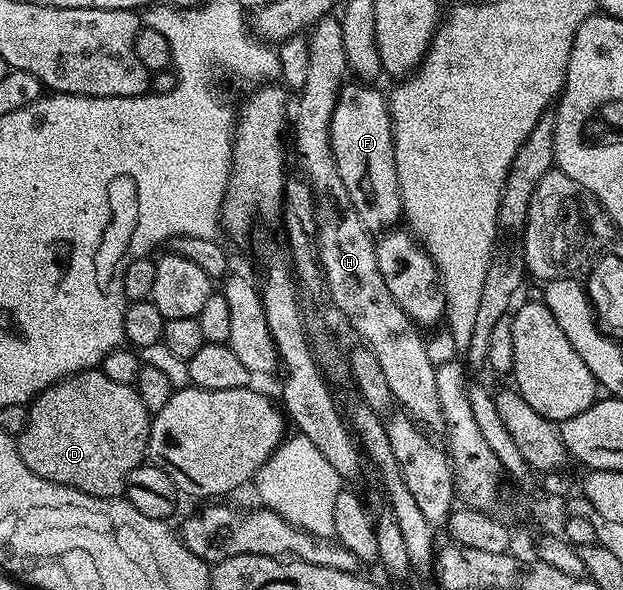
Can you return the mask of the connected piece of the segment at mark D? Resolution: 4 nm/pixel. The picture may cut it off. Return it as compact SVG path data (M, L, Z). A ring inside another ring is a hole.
M99 368L83 370L80 374L73 374L70 378L63 378L57 384L50 386L48 390L43 390L27 406L27 423L23 431L17 435L17 442L19 442L17 456L25 464L25 468L29 468L29 472L37 472L37 476L41 476L53 484L68 486L69 488L80 490L89 496L97 496L98 498L118 498L126 491L129 472L133 472L133 468L144 465L145 459L147 458L151 419L152 415L145 408L145 404L141 404L141 396L135 391L134 386L117 384L115 381L109 380L109 376L105 376L102 369Z

